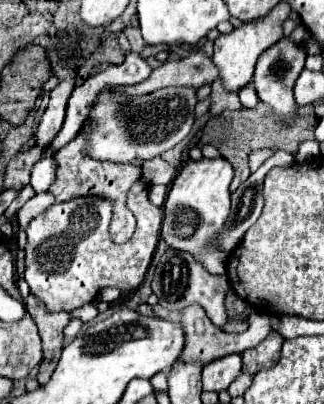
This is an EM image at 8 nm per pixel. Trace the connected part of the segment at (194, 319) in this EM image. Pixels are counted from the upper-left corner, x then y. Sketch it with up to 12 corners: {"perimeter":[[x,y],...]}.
{"perimeter":[[200,306],[182,310],[186,346],[180,362],[206,366],[242,354],[274,328],[252,312],[250,328],[230,334]]}

